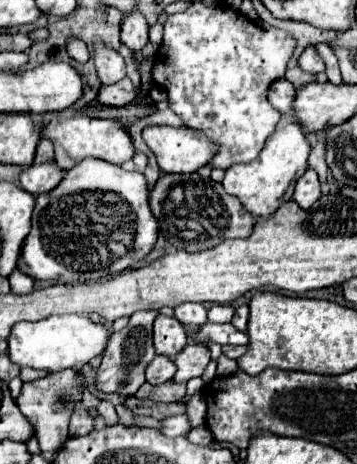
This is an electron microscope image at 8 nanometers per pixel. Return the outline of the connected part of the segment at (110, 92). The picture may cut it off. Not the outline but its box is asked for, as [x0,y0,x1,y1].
[98,76,136,106]

